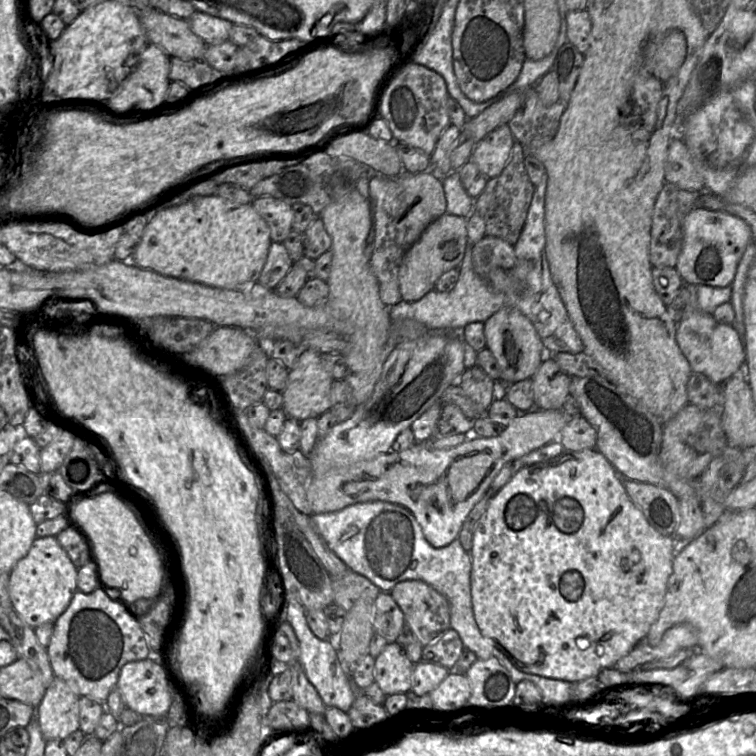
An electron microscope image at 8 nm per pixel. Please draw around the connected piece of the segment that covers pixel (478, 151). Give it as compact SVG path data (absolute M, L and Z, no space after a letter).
M501 125L476 144L469 160L475 163L488 179L494 178L501 174L509 161L513 143L514 136L508 125Z

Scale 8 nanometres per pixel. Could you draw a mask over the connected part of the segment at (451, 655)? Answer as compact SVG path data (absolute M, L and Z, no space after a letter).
M450 628L429 645L423 647L422 661L451 669L463 650L464 646L459 634Z

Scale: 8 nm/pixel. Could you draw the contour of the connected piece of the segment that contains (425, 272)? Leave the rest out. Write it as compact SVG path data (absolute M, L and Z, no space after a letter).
M445 213L434 220L402 258L398 273L402 300L415 302L433 290L444 273L460 266L467 249L467 218Z

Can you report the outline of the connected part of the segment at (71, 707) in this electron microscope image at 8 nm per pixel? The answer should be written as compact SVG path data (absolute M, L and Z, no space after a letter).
M55 678L46 689L36 709L41 733L47 742L64 741L80 730L79 699L80 697L59 678Z

